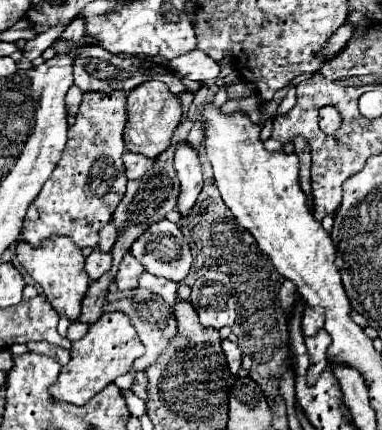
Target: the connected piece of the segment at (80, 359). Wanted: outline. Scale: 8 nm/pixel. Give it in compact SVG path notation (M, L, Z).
M104 312L94 324L90 324L84 338L72 342L70 362L62 366L58 382L50 388L50 394L60 402L70 402L76 406L86 404L94 394L98 394L106 384L114 382L116 376L126 374L132 362L144 354L144 344L138 338L136 328L124 312Z

